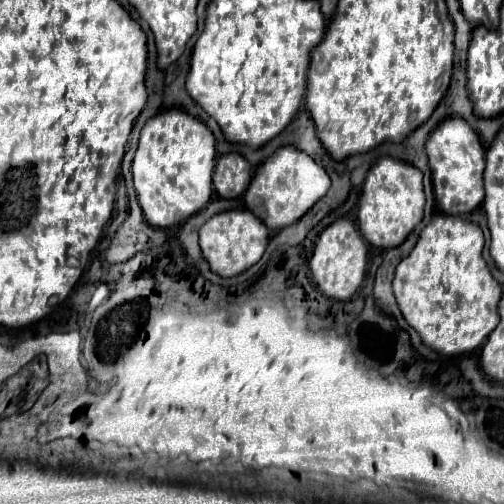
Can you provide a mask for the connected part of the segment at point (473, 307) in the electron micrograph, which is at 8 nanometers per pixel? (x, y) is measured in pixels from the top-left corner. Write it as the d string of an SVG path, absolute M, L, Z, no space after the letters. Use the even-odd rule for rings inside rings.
M435 215L433 221L421 231L413 251L395 269L393 293L403 317L421 335L427 347L443 355L459 355L477 349L499 323L497 303L501 299L503 287L493 279L483 259L483 243L483 231L477 223L451 215Z

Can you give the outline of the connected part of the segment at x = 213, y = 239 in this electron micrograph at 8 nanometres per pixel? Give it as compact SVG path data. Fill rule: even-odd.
M229 209L213 215L201 229L199 229L199 247L203 251L203 257L209 261L211 271L215 271L221 277L233 277L255 265L269 239L269 229L255 217L253 213L247 213L247 209Z

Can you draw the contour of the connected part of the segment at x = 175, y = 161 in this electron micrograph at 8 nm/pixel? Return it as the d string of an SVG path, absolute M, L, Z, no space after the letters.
M169 109L169 111L157 113L145 123L137 153L133 159L133 181L135 181L143 215L151 223L151 227L181 225L209 203L209 199L213 197L211 177L215 169L215 159L217 159L217 151L215 151L215 137L211 129L203 121L191 117L189 113L181 109Z

